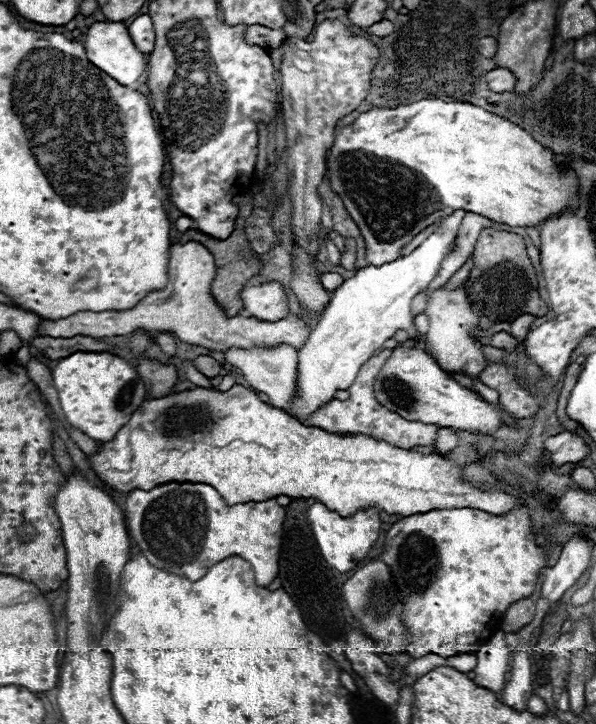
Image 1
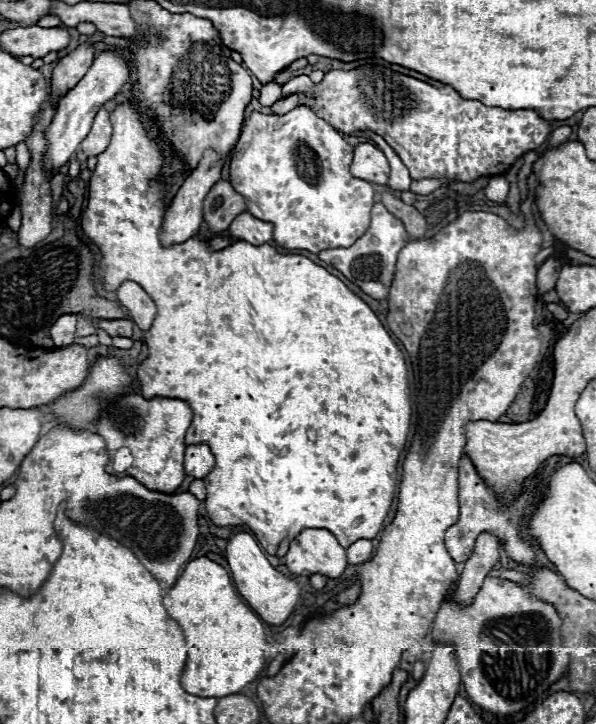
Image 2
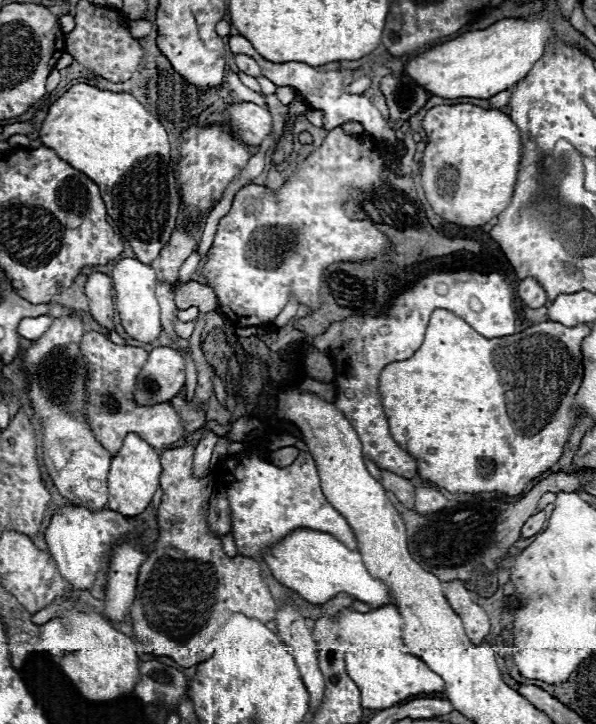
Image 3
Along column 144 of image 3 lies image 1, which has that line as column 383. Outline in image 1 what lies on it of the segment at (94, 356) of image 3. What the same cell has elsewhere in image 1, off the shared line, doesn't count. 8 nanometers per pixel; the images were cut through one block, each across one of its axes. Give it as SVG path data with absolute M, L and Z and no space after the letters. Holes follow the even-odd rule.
M382 350L380 354L372 356L366 366L362 366L362 370L358 372L354 384L348 388L350 398L348 400L332 400L326 406L322 406L320 410L316 410L312 414L312 418L308 420L310 426L322 428L330 434L338 434L338 436L348 436L348 434L364 434L376 440L384 440L392 446L400 446L400 448L412 448L412 446L430 446L430 442L434 442L438 426L436 424L424 424L424 422L416 422L416 420L404 420L400 414L386 410L382 404L376 402L374 398L374 378L382 366L382 362L386 362L386 358L390 356L390 350Z

